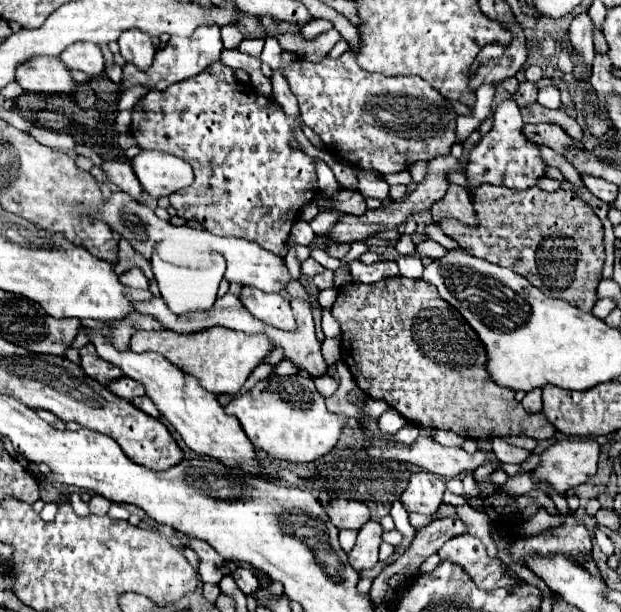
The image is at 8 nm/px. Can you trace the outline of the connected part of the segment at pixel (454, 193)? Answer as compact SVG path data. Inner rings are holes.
M450 184L446 196L432 204L432 222L438 224L440 218L456 218L464 224L476 224L470 192L458 184Z

